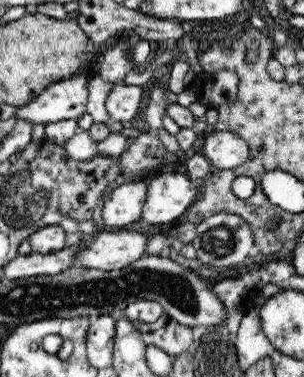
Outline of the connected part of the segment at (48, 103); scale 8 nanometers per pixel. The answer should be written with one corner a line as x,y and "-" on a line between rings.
83,73
51,84
29,105
17,108
16,117
33,124
77,120
87,112
88,81

